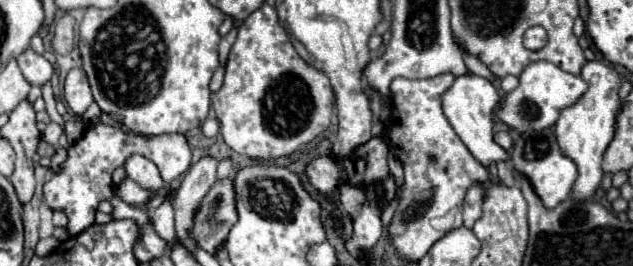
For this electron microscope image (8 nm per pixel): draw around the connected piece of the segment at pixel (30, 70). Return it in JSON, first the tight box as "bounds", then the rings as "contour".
{"bounds":[17,48,53,86],"contour":[[[27,48],[27,52],[23,52],[17,58],[17,62],[29,84],[43,86],[53,74],[53,66],[41,54],[37,54],[33,48]]]}

